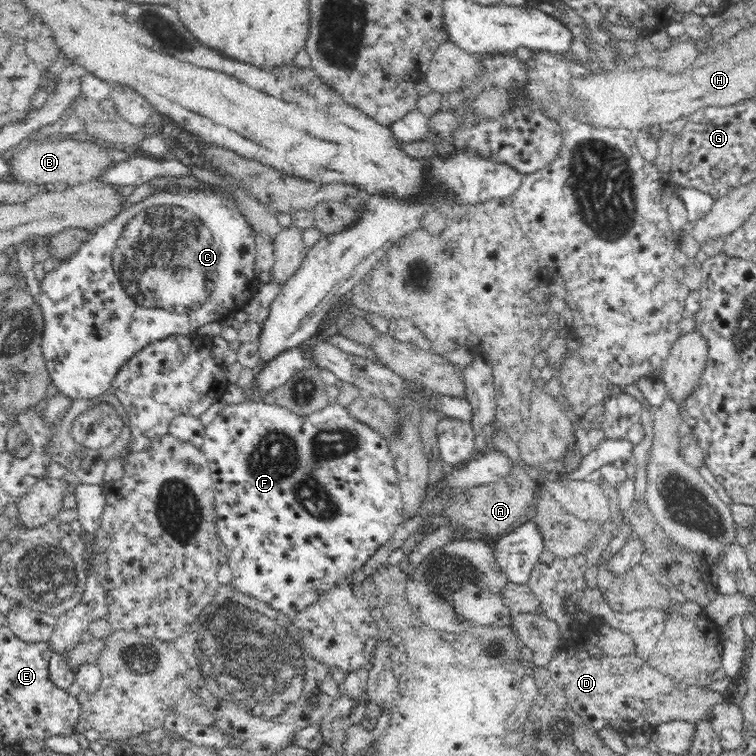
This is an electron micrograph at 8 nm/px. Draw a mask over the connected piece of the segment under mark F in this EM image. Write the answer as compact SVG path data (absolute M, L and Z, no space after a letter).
M339 400L306 416L298 415L279 405L270 406L263 401L227 404L224 410L205 426L204 444L200 450L208 457L209 469L212 470L214 508L218 514L217 536L225 546L226 561L234 588L239 594L250 595L289 617L314 605L326 591L344 586L346 578L360 570L368 559L374 556L376 550L392 538L396 528L408 515L408 511L404 509L403 492L394 468L394 459L389 452L389 443L382 435L371 430L368 423L355 420Z

